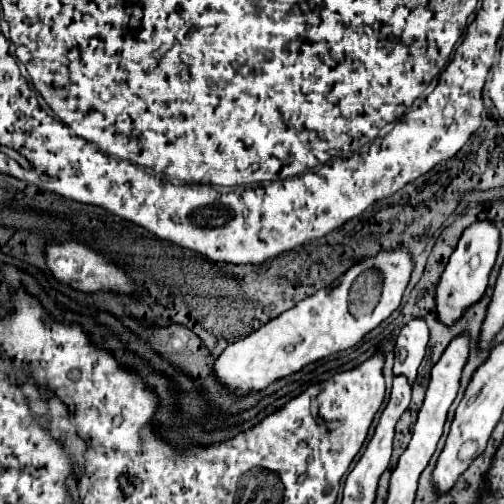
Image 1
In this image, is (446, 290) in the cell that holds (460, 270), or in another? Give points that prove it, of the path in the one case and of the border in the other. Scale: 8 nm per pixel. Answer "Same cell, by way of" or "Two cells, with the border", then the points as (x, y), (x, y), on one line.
Same cell, by way of (457, 282)

